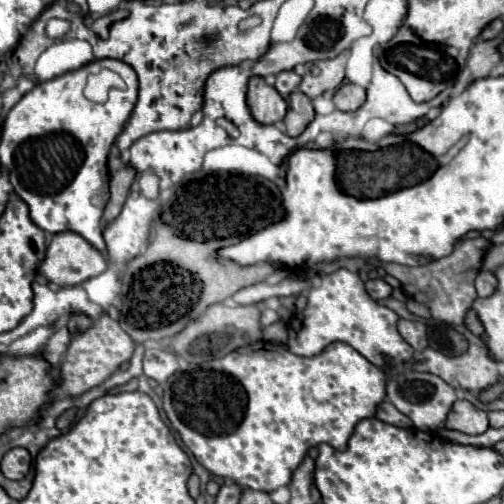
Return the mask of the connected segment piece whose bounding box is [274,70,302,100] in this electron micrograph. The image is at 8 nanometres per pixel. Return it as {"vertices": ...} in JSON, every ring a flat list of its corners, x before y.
{"vertices":[[290,70,290,72,280,72,280,74,276,76,276,84,274,84,274,88,280,92,282,98,288,100,290,92,294,92,294,90,298,88,300,80,302,80,302,78,300,78,294,70]]}

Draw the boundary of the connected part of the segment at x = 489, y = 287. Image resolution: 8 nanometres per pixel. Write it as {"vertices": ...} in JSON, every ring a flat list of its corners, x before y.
{"vertices":[[480,272,478,276,476,276,476,282,474,282,474,286,476,286,476,292,478,292,478,296,490,296,494,290,496,290,496,276,492,274,492,272]]}

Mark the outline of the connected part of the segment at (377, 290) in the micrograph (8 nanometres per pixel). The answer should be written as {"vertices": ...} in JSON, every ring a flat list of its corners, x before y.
{"vertices":[[376,278,376,280,368,280,368,282,366,282,366,292,368,292,374,300,384,300,384,298,390,296,392,288,390,288,390,284,386,284,384,280]]}

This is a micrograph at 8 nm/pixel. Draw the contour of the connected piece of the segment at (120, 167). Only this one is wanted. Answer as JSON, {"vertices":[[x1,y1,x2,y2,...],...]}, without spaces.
{"vertices":[[110,152,110,156,108,156,108,172,110,172,110,200,108,200,104,216,102,216,104,222,110,222,118,216,118,212,122,210,122,204,126,202,130,184,136,174,130,166,122,164,118,154,114,154,114,152]]}

